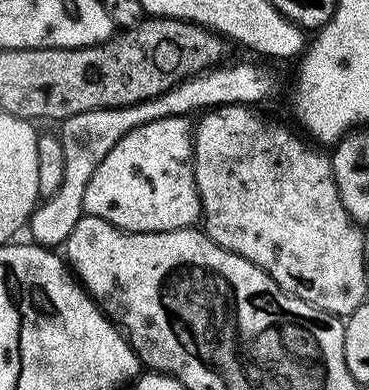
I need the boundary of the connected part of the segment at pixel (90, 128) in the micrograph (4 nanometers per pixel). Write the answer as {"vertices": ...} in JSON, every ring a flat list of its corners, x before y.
{"vertices":[[250,61,228,64,221,64,185,79,154,99,138,102,132,106,85,110,84,113,74,114,70,118,61,120,58,129,63,157,61,187,52,197,43,200,35,207,33,214,30,215,26,231,31,235,29,235,31,242,35,246,47,249,56,249,65,244,72,229,75,228,76,221,84,214,82,197,90,177,110,149,126,133,148,122,168,116,190,115,198,109,204,111,217,106,258,105,258,102,271,95,274,79,266,68]]}

